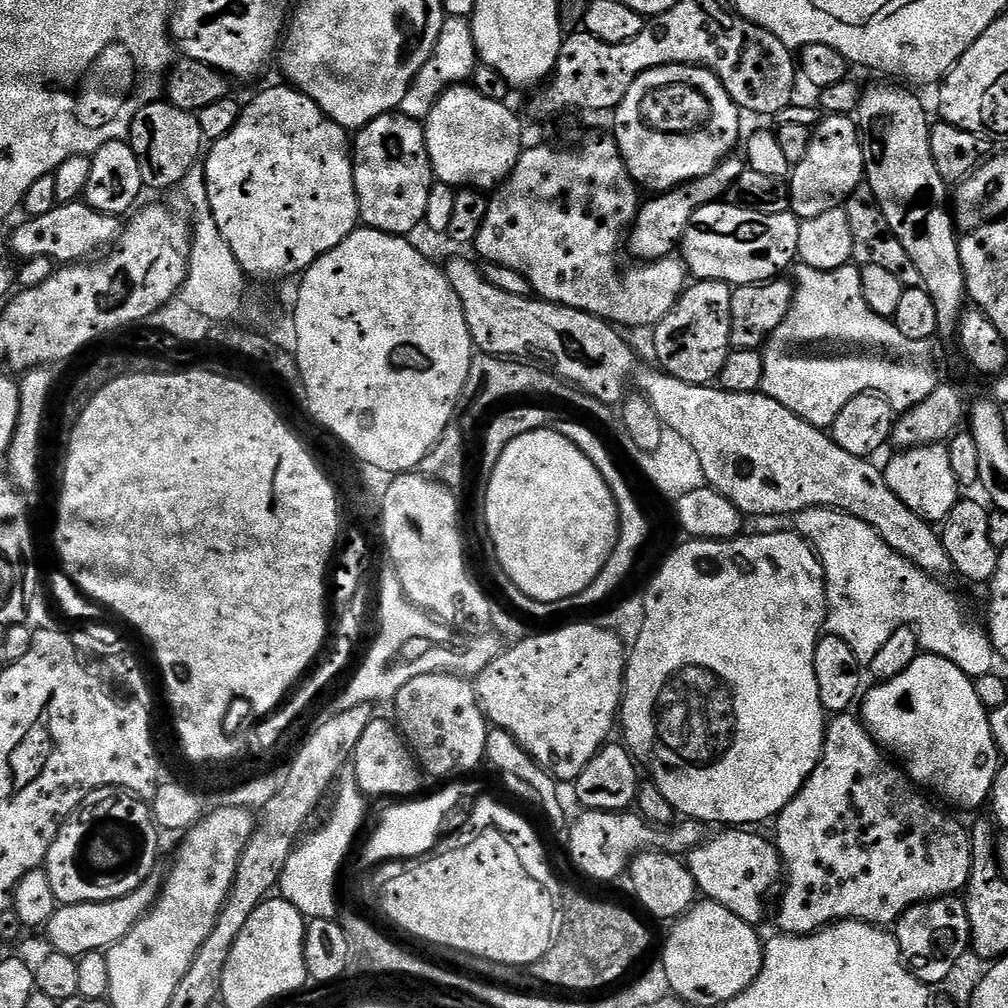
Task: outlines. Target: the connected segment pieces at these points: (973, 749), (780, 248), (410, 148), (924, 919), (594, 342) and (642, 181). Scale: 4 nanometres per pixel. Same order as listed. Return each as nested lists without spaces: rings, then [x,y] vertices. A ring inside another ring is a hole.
[[[921,654],[910,662],[910,666],[906,666],[906,670],[902,670],[902,674],[898,674],[898,678],[882,680],[871,686],[873,688],[869,692],[867,689],[859,701],[859,719],[863,720],[873,740],[899,761],[909,780],[929,793],[937,792],[942,799],[960,808],[980,808],[983,804],[985,807],[989,803],[1002,757],[990,730],[989,709],[978,702],[973,677],[958,670],[958,666],[946,658]]]
[[[727,202],[707,204],[690,218],[678,252],[684,267],[696,280],[723,280],[733,286],[764,284],[793,267],[800,222],[790,210],[782,214],[758,214]]]
[[[399,114],[374,118],[374,122],[370,122],[355,133],[352,169],[354,170],[354,186],[360,203],[360,219],[367,227],[389,232],[391,236],[407,237],[412,234],[408,232],[424,224],[426,201],[430,198],[434,177],[421,121]]]
[[[941,896],[938,900],[925,900],[908,908],[894,925],[894,935],[904,963],[926,985],[940,984],[956,968],[956,963],[970,948],[968,915],[963,899]]]
[[[468,260],[450,261],[448,266],[446,264],[446,273],[450,286],[454,288],[454,294],[458,294],[458,302],[462,302],[472,343],[483,355],[528,358],[533,352],[534,355],[541,356],[545,360],[543,361],[545,365],[552,364],[548,366],[561,380],[577,389],[580,387],[579,391],[583,395],[592,396],[609,406],[619,405],[623,401],[629,391],[628,379],[636,368],[636,360],[632,357],[631,346],[619,336],[621,333],[609,321],[591,316],[588,312],[577,308],[563,308],[560,304],[549,304],[547,300],[506,294],[506,290],[498,290],[498,286],[490,286],[483,271],[479,267],[475,268]]]
[[[667,64],[661,68],[646,70],[633,82],[630,90],[626,90],[622,102],[614,109],[614,115],[611,117],[613,120],[610,132],[611,135],[616,137],[616,145],[626,162],[629,174],[632,175],[632,181],[641,189],[647,190],[649,188],[649,193],[659,194],[669,192],[671,188],[677,188],[680,184],[685,184],[710,174],[710,170],[714,170],[714,166],[718,166],[726,157],[733,155],[735,148],[732,147],[740,140],[740,116],[742,117],[741,109],[736,107],[735,102],[730,98],[730,94],[726,94],[726,90],[715,72],[709,72],[707,68],[697,68],[690,64]]]

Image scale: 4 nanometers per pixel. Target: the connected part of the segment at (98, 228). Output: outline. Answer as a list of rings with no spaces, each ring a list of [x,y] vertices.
[[[83,202],[57,204],[50,214],[30,216],[23,222],[25,224],[18,225],[12,232],[13,254],[20,256],[21,261],[50,258],[60,266],[79,264],[103,253],[109,246],[115,245],[122,231],[117,217],[102,214]]]

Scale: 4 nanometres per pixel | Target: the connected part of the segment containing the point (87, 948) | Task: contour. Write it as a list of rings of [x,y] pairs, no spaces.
[[[153,874],[142,881],[133,892],[122,898],[103,900],[100,904],[60,904],[46,925],[48,940],[52,943],[51,951],[78,958],[87,952],[99,952],[111,948],[119,940],[126,938],[126,934],[130,934],[134,925],[156,903],[161,887],[161,877]]]

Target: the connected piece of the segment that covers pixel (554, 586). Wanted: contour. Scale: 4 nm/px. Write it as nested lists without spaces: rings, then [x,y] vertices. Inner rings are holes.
[[[549,426],[514,438],[514,442],[502,450],[502,458],[498,458],[487,479],[484,520],[488,523],[488,536],[496,547],[496,560],[511,584],[518,586],[522,594],[547,604],[586,590],[586,586],[598,578],[620,536],[618,506],[610,486],[606,486],[606,478],[598,474],[598,466],[594,466],[594,462],[590,462],[574,442]]]

